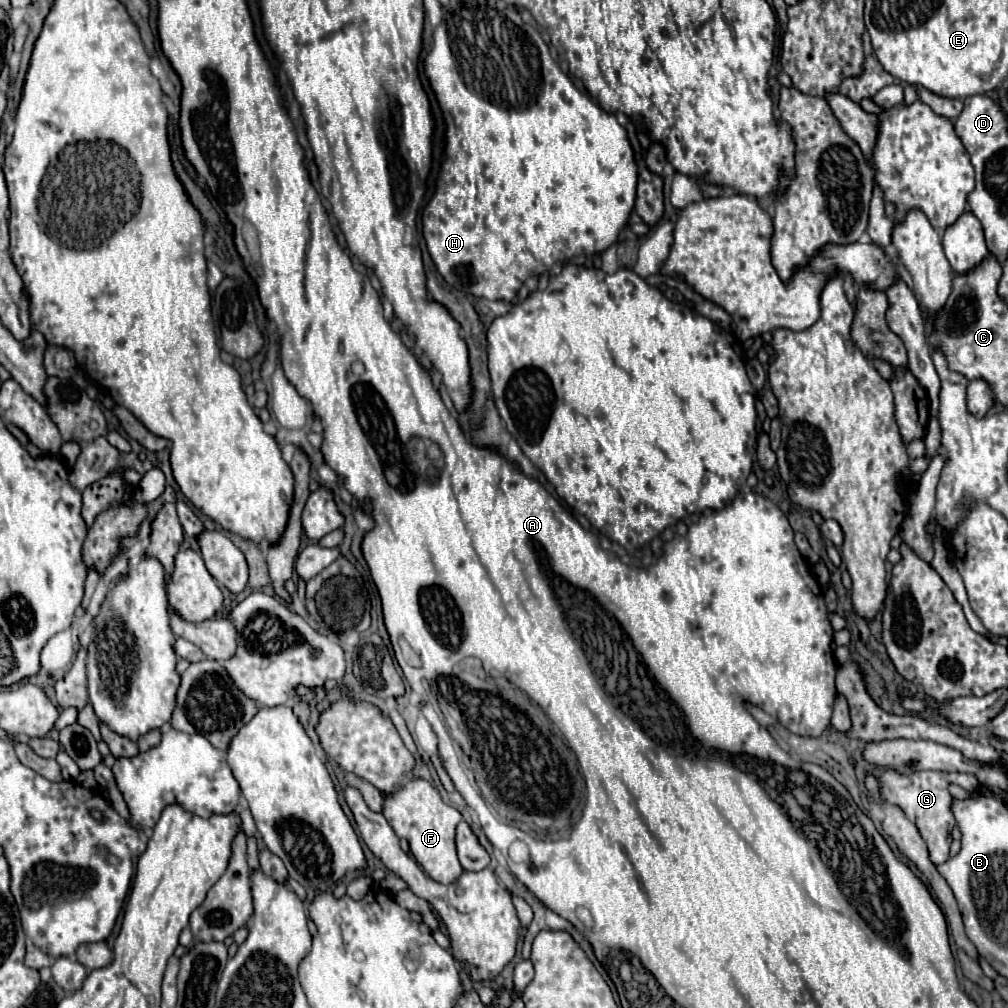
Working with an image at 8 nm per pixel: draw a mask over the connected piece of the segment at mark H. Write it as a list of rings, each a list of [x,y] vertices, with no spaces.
[[[460,2],[444,12],[442,24],[434,30],[432,50],[424,60],[424,70],[436,92],[438,104],[446,120],[446,160],[440,168],[436,194],[428,202],[422,214],[422,232],[428,252],[442,274],[442,278],[456,290],[470,292],[472,296],[486,300],[506,300],[512,302],[528,276],[540,276],[558,262],[566,262],[574,256],[594,256],[604,252],[618,240],[618,234],[628,224],[628,216],[634,208],[638,166],[634,162],[634,150],[630,146],[626,130],[618,124],[616,116],[596,106],[588,96],[580,94],[570,78],[560,70],[560,66],[550,56],[550,48],[542,40],[540,32],[526,24],[514,8],[498,10],[482,2]]]

